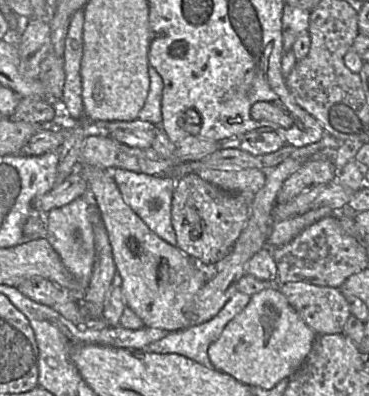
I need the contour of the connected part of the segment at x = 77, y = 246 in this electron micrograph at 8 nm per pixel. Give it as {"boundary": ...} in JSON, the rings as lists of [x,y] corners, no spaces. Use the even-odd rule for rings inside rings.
{"boundary":[[[89,193],[69,204],[54,208],[44,215],[48,230],[47,240],[84,291],[91,280],[95,263],[95,237],[92,223],[92,208],[94,205],[95,203]]]}

